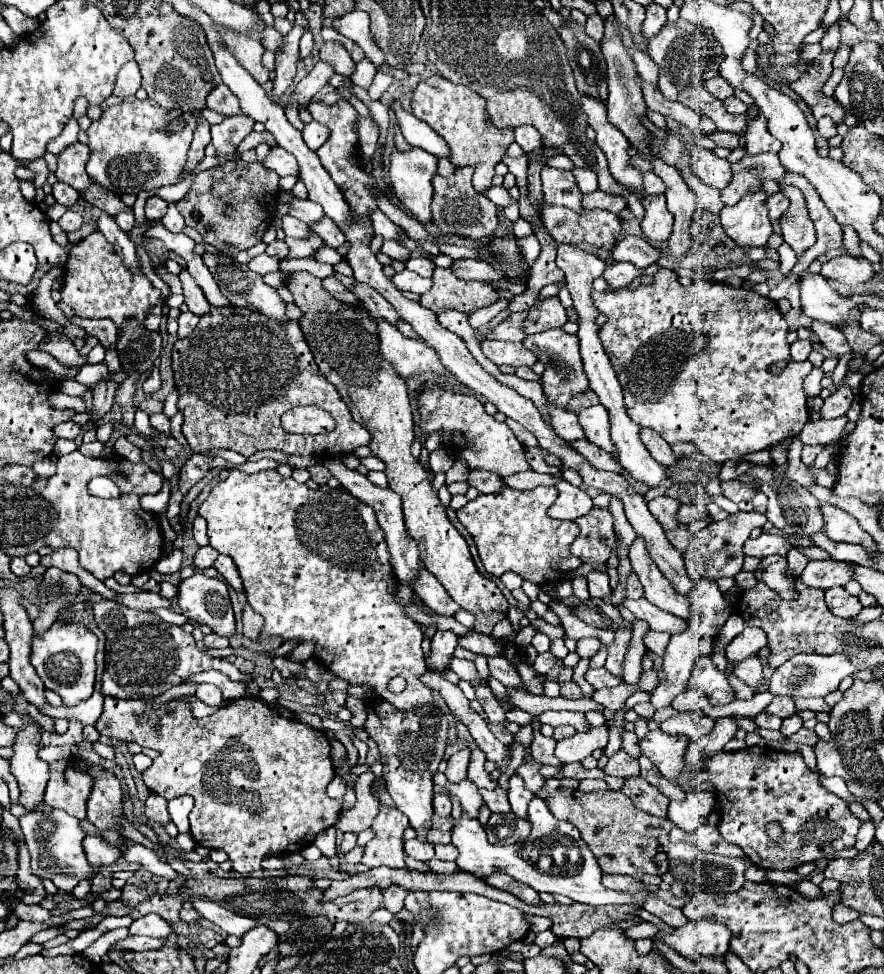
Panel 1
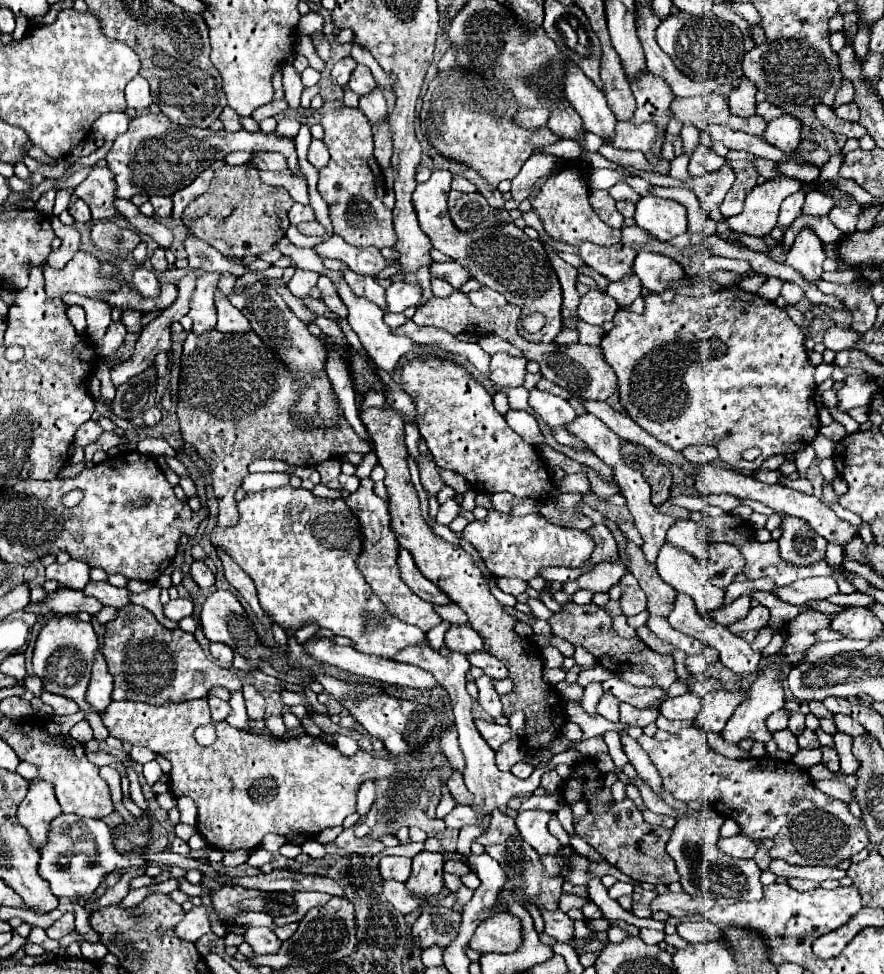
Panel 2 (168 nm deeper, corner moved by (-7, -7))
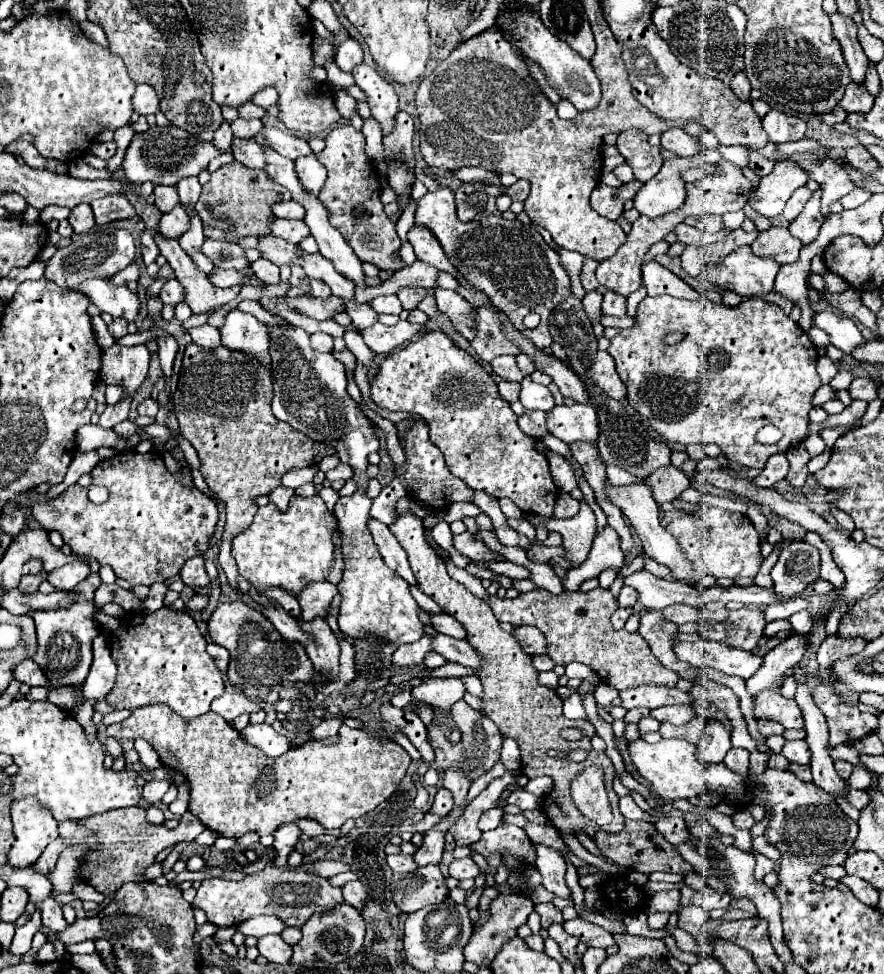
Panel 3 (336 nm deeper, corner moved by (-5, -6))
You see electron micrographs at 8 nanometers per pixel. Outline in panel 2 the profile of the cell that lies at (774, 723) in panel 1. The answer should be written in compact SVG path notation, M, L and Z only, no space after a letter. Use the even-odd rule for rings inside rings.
M780 730L780 732L774 732L772 734L772 740L778 744L780 750L784 752L790 752L790 754L796 754L798 752L798 742L796 742L796 736L790 732L790 730Z

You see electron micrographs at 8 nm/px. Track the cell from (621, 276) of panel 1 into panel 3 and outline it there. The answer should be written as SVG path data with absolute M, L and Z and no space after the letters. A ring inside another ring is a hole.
M608 291L604 295L602 313L604 315L612 315L612 317L624 317L626 315L626 297L616 295L614 291Z

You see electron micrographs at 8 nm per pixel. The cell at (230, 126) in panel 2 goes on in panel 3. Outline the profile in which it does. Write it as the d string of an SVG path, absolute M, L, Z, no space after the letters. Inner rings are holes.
M224 121L220 125L220 129L214 133L212 145L220 151L220 153L228 153L230 151L230 143L232 143L232 131L230 131L230 123Z

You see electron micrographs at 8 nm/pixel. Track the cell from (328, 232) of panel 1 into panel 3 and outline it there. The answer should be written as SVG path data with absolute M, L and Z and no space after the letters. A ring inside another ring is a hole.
M272 217L270 223L268 223L270 231L290 243L300 243L304 237L310 235L308 231L308 225L304 221L292 221L292 219L278 219L278 217Z

